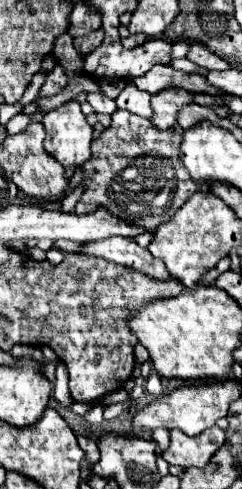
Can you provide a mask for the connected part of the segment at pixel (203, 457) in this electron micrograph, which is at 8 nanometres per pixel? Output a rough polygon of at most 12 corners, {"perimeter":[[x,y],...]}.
{"perimeter":[[219,427],[189,437],[169,431],[169,465],[205,467],[225,441]]}

